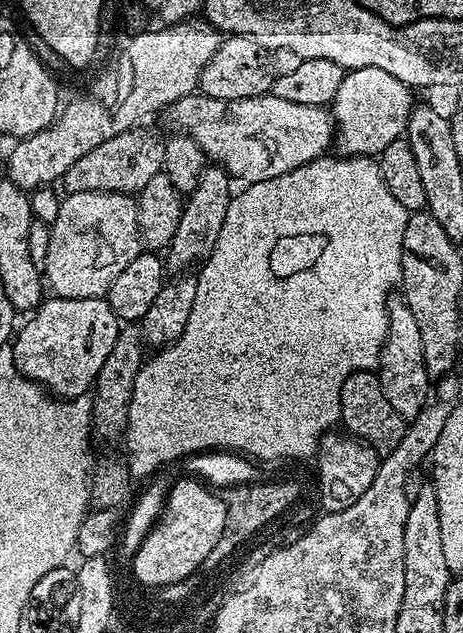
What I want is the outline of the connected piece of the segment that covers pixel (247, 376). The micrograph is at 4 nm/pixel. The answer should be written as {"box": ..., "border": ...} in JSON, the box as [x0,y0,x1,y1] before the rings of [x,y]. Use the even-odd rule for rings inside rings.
{"box":[127,156,409,474],"border":[[[365,156],[334,158],[335,160],[327,159],[317,159],[312,164],[306,164],[303,168],[293,170],[285,176],[278,176],[272,180],[257,182],[256,184],[248,184],[242,189],[244,192],[236,191],[232,195],[229,202],[229,210],[225,210],[225,223],[221,225],[221,234],[217,238],[217,246],[213,246],[211,255],[202,261],[201,267],[198,269],[197,298],[193,298],[193,310],[189,314],[189,322],[185,322],[185,330],[181,334],[181,338],[177,338],[173,343],[167,345],[166,348],[158,349],[154,353],[155,357],[151,361],[148,359],[134,376],[135,389],[132,392],[132,402],[129,406],[127,428],[131,432],[131,449],[134,457],[135,472],[151,472],[155,474],[160,471],[158,468],[162,464],[167,464],[170,460],[177,459],[178,456],[181,456],[180,458],[187,458],[192,453],[201,453],[208,450],[230,450],[245,457],[254,458],[259,462],[264,462],[263,460],[303,460],[306,456],[314,457],[319,451],[320,440],[334,429],[331,428],[334,424],[338,425],[340,423],[341,386],[345,386],[345,378],[349,378],[349,374],[354,372],[369,372],[378,369],[379,357],[383,355],[383,343],[387,341],[387,310],[389,307],[389,297],[392,295],[390,292],[397,288],[397,285],[403,279],[401,242],[405,234],[409,213],[401,206],[401,202],[397,202],[397,198],[393,198],[389,186],[385,186],[379,165],[374,159]]]}

